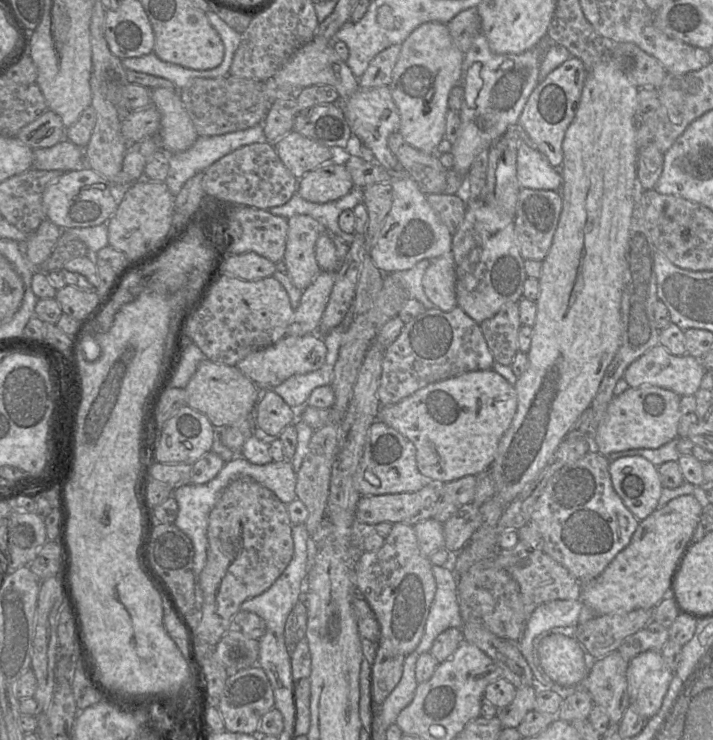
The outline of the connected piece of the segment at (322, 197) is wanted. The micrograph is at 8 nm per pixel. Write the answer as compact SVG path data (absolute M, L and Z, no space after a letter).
M339 158L304 174L296 193L309 202L327 203L343 197L352 187L351 175Z

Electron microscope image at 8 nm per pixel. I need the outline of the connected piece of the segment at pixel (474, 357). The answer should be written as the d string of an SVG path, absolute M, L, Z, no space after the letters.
M460 307L449 312L426 309L406 323L396 340L386 347L377 391L381 406L395 404L431 383L475 370L490 370L494 363L480 324Z

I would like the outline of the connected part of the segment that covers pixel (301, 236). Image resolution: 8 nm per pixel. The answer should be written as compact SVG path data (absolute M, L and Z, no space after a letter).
M294 215L287 219L287 224L283 258L285 272L295 287L304 290L320 272L315 245L325 229L317 220L307 215Z

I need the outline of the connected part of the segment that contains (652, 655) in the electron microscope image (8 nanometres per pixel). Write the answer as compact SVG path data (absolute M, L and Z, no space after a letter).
M645 651L633 657L628 664L627 682L630 706L645 720L654 716L667 693L673 671L661 651Z

